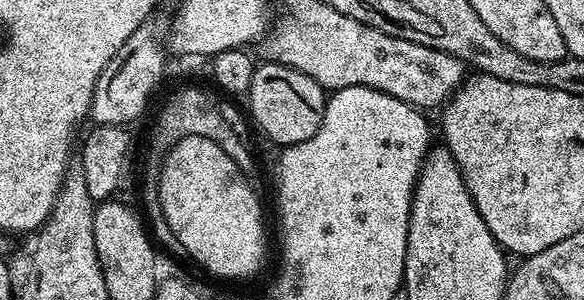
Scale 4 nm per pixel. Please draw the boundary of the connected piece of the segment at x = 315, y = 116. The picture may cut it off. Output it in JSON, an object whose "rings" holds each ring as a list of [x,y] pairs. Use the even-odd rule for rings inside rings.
{"rings":[[[264,61],[257,66],[254,81],[250,81],[246,102],[253,124],[256,122],[279,145],[291,145],[306,141],[318,133],[324,116],[326,92],[313,79],[306,77],[306,73]]]}

